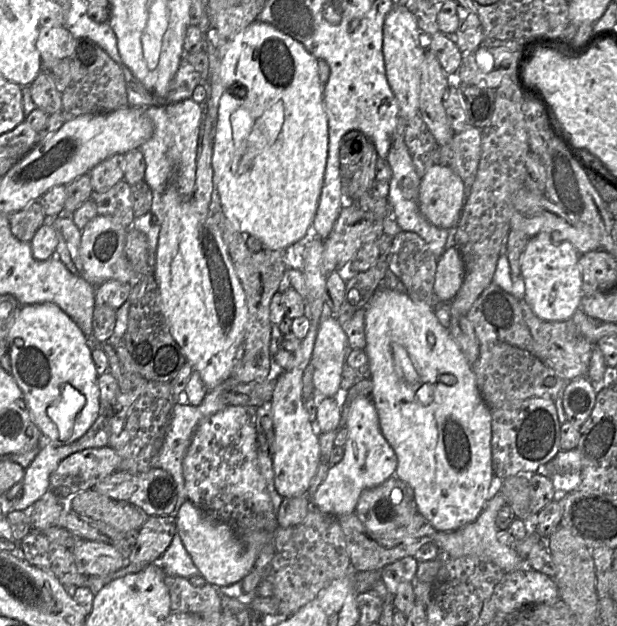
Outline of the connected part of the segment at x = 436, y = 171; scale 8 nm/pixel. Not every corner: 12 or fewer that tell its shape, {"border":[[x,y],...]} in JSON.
{"border":[[431,166],[418,204],[434,226],[457,227],[465,204],[462,179]]}

